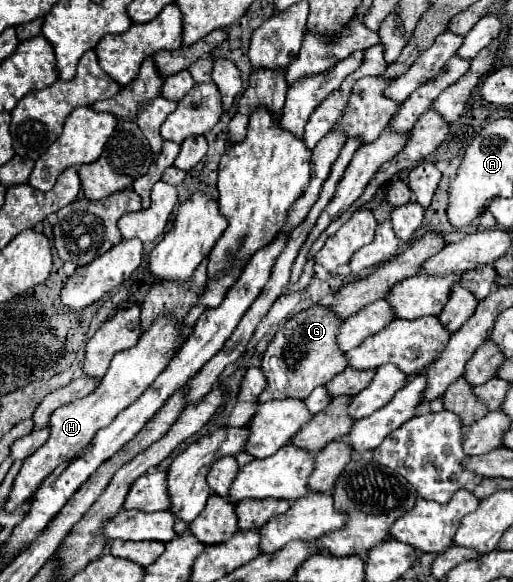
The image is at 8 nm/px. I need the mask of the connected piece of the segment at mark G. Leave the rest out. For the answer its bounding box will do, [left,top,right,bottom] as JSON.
[259,305,345,403]

